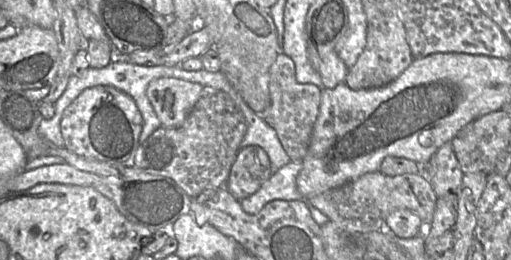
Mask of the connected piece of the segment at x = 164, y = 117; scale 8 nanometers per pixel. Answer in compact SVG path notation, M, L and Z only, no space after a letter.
M161 77L149 82L147 96L161 125L175 128L183 124L203 87L176 77Z

